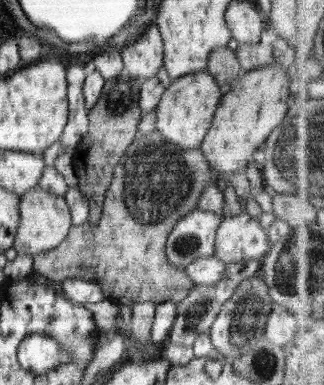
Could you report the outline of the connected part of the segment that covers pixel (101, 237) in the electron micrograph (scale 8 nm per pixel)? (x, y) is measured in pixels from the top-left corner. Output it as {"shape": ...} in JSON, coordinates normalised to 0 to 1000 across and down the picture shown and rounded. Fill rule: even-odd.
{"shape":[[[488,340],[454,353],[423,353],[395,382],[352,439],[315,530],[309,574],[222,587],[188,634],[102,668],[102,701],[173,738],[222,719],[281,727],[315,748],[321,777],[355,790],[398,797],[441,784],[466,784],[481,795],[509,784],[546,790],[583,764],[599,732],[565,696],[540,691],[515,670],[512,629],[540,579],[605,540],[627,491],[667,475],[667,465],[617,384],[565,390],[503,361]]]}

